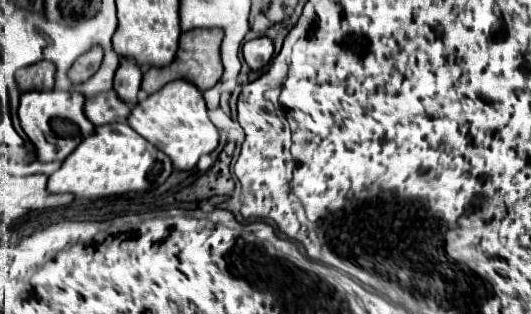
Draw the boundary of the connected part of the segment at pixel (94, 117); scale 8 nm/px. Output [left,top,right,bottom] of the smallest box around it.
[84,90,130,126]

